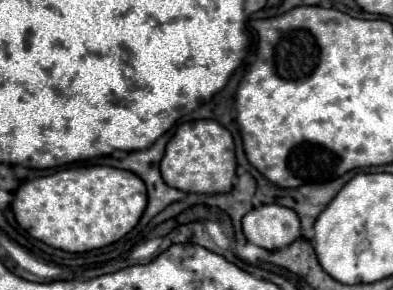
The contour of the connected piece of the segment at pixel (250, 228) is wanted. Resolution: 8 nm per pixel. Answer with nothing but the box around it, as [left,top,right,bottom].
[243,204,301,250]

